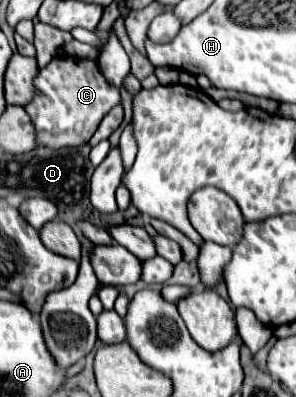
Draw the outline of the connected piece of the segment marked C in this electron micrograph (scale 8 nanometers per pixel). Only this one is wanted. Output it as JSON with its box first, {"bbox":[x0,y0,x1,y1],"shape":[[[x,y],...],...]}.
{"bbox":[24,55,120,147],"shape":[[[56,55],[34,79],[36,95],[32,103],[24,105],[36,131],[38,145],[44,147],[78,147],[86,145],[108,111],[120,103],[120,91],[106,83],[92,59],[78,59],[70,55]]]}

